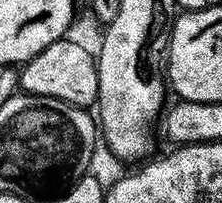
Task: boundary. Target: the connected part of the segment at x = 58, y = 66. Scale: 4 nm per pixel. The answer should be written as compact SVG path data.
M70 38L57 39L24 64L20 71L20 87L28 95L52 97L74 107L90 109L98 102L98 65L92 51Z

